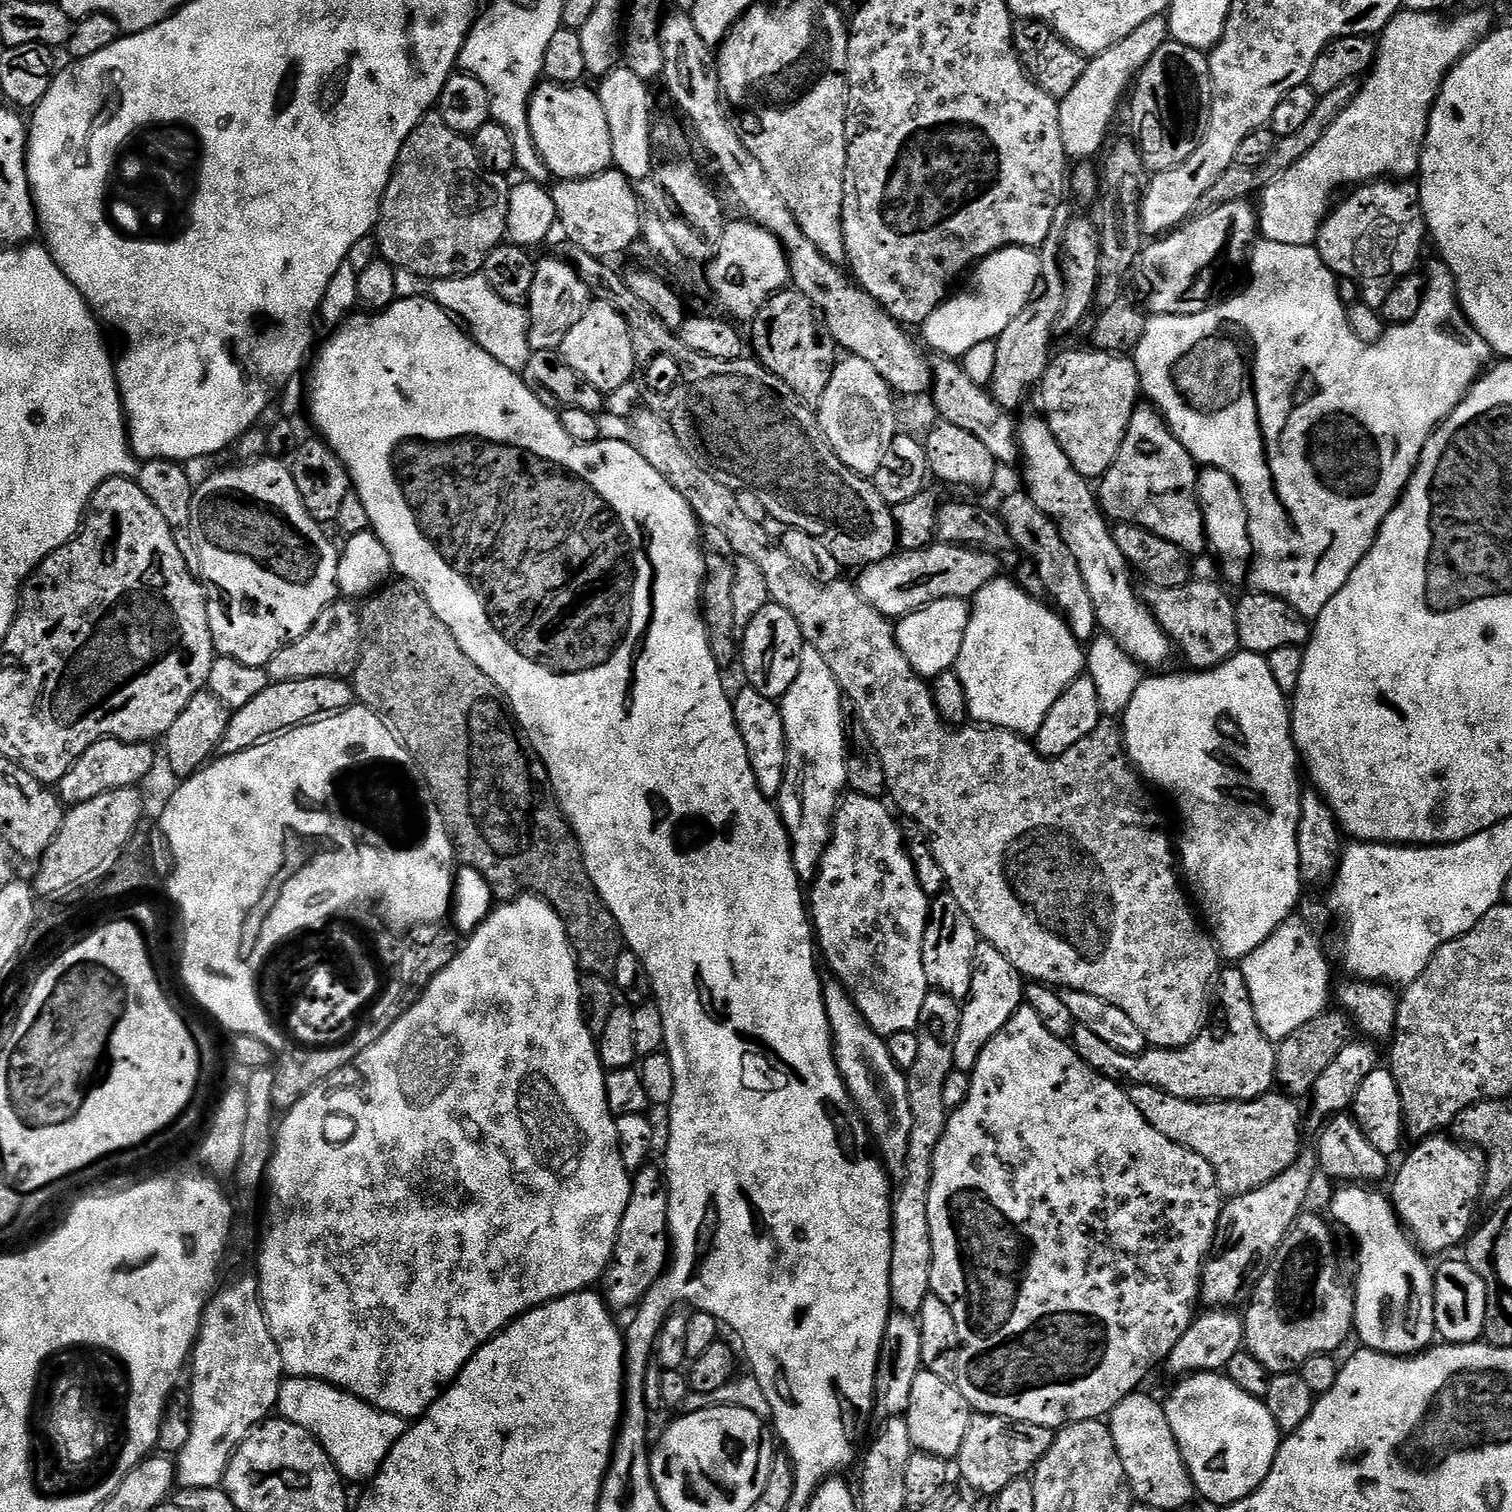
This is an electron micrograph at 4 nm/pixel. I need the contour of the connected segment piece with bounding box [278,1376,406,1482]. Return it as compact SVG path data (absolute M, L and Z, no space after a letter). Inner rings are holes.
M288 1376L283 1381L280 1387L278 1412L283 1419L294 1422L298 1426L302 1426L302 1430L309 1432L323 1446L336 1469L340 1471L340 1475L348 1482L352 1482L352 1480L371 1481L379 1468L383 1466L384 1460L398 1442L398 1438L402 1438L406 1427L403 1416L395 1416L389 1412L378 1410L361 1400L360 1397L350 1394L342 1388L334 1387L327 1380L315 1380L309 1376Z

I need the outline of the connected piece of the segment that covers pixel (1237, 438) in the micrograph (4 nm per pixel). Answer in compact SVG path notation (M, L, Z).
M1261 239L1259 243L1251 249L1250 264L1252 260L1252 281L1248 284L1248 289L1241 296L1232 296L1229 300L1224 300L1213 303L1206 310L1202 310L1198 314L1190 314L1189 316L1158 316L1153 315L1151 319L1144 325L1144 333L1139 342L1136 343L1134 349L1134 359L1136 369L1140 375L1140 387L1143 395L1148 396L1153 405L1158 409L1161 416L1164 417L1165 423L1171 428L1173 434L1178 438L1178 442L1182 442L1182 446L1194 458L1204 456L1204 464L1226 470L1226 474L1230 474L1230 478L1234 478L1234 482L1238 482L1238 486L1242 490L1242 498L1246 502L1246 514L1248 515L1248 525L1250 526L1250 538L1252 539L1252 555L1254 559L1250 564L1250 581L1251 587L1258 592L1265 592L1271 596L1282 598L1286 602L1290 602L1290 606L1294 606L1300 613L1306 617L1312 618L1322 614L1324 604L1330 602L1330 598L1334 598L1334 594L1338 594L1338 590L1342 590L1342 586L1346 586L1346 582L1350 578L1350 574L1358 566L1358 562L1362 562L1364 555L1370 550L1370 546L1376 541L1378 530L1382 526L1382 522L1390 514L1393 506L1400 501L1400 497L1404 494L1405 486L1410 482L1412 471L1418 466L1422 450L1426 446L1426 442L1432 437L1432 433L1443 424L1445 418L1458 407L1464 400L1464 396L1472 388L1473 384L1480 379L1482 373L1489 367L1490 361L1493 359L1494 353L1492 347L1486 342L1486 338L1482 334L1478 334L1478 330L1469 322L1468 317L1464 315L1464 309L1460 307L1460 297L1456 294L1456 283L1454 278L1449 276L1447 268L1437 266L1430 275L1430 290L1425 291L1423 297L1423 305L1411 321L1403 324L1393 324L1385 331L1385 334L1376 344L1367 344L1362 342L1361 338L1351 328L1351 323L1348 320L1348 308L1340 300L1339 290L1337 286L1337 275L1326 266L1326 262L1321 258L1320 251L1314 246L1286 246L1282 242L1270 242L1269 240Z

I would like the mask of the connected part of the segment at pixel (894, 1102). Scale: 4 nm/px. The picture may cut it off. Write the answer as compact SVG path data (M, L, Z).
M835 978L829 980L829 984L827 981L823 985L824 1005L832 1031L832 1052L836 1055L840 1077L844 1079L853 1102L868 1125L879 1159L889 1173L903 1173L906 1154L910 1150L910 1130L914 1130L914 1114L910 1114L910 1090L905 1069L894 1062L887 1039L869 1026L847 988Z

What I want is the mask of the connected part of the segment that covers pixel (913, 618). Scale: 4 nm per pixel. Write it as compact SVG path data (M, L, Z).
M942 598L930 602L917 612L911 612L895 625L896 641L910 666L919 676L931 678L951 672L956 667L956 659L962 650L962 638L966 634L970 604L968 600Z

